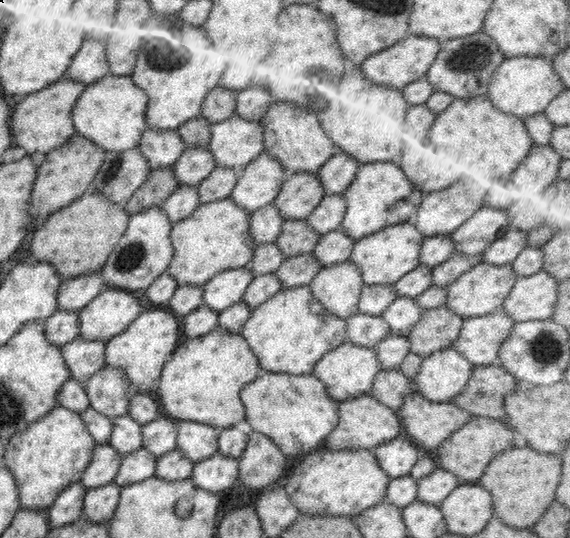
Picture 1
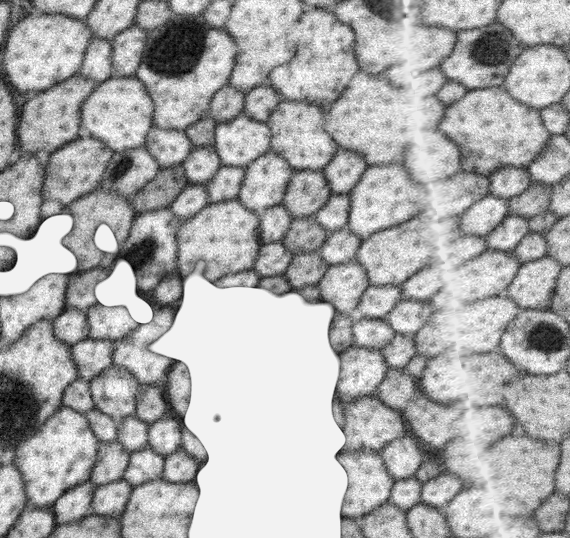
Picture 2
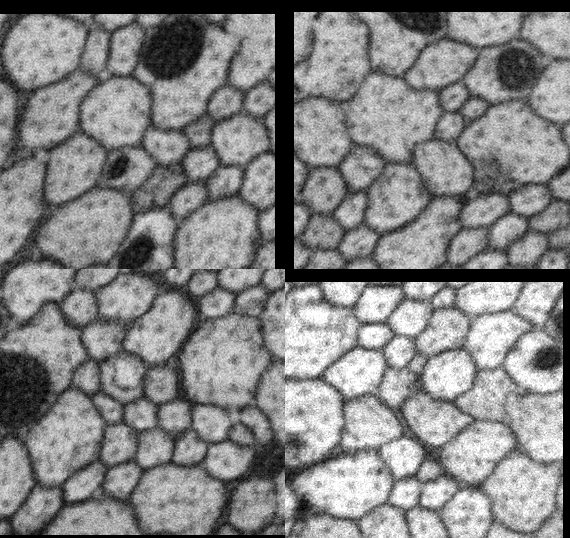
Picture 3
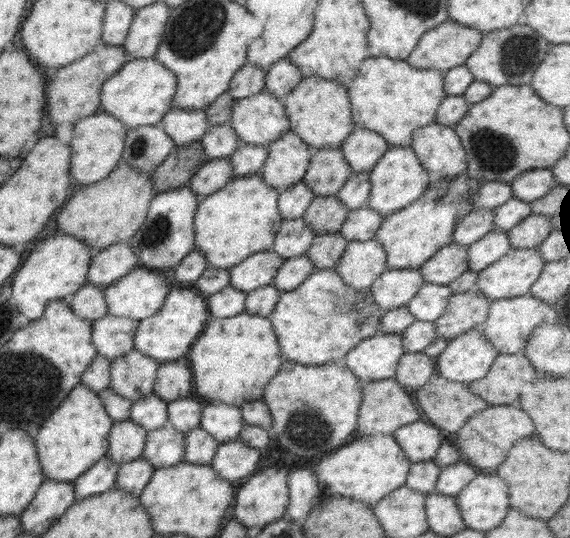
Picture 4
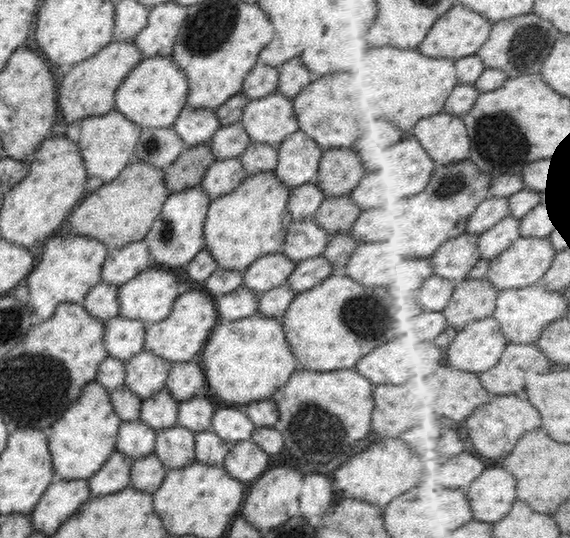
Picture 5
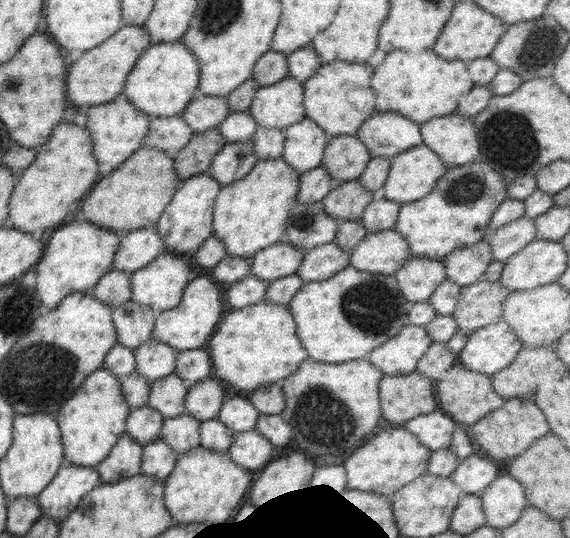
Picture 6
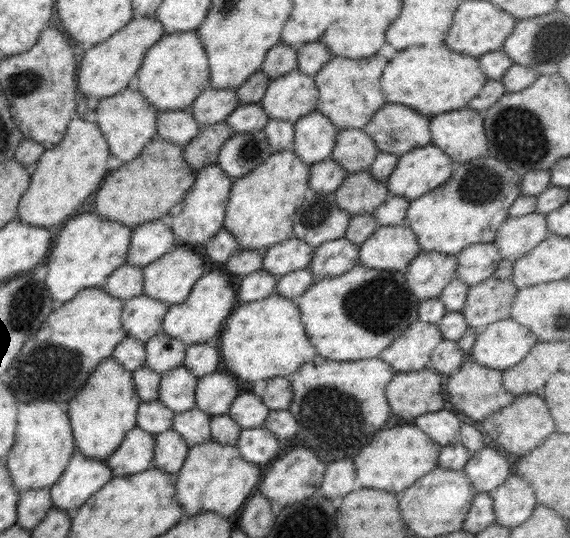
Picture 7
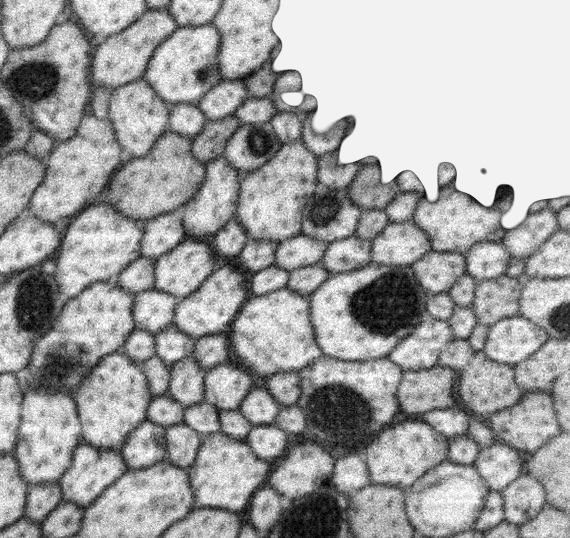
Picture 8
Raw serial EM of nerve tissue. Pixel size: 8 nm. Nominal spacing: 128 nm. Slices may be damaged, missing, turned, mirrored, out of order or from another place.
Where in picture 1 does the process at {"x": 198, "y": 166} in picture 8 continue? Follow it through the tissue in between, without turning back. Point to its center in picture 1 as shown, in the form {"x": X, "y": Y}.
{"x": 76, "y": 240}

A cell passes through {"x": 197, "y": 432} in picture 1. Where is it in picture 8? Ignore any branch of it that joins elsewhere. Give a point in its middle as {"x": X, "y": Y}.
{"x": 259, "y": 407}

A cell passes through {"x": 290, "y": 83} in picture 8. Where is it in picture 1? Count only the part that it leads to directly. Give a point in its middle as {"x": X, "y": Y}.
{"x": 236, "y": 141}

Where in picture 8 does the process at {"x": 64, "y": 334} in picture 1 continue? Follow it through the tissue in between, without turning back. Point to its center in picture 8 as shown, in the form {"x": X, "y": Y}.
{"x": 138, "y": 278}

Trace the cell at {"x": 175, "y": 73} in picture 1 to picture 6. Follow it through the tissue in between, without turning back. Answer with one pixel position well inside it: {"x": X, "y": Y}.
{"x": 233, "y": 26}

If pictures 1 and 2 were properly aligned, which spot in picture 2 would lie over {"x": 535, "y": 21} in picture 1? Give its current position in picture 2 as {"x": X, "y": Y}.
{"x": 539, "y": 15}

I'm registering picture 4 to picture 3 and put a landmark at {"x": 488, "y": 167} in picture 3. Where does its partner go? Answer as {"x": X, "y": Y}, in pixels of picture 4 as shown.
{"x": 480, "y": 155}

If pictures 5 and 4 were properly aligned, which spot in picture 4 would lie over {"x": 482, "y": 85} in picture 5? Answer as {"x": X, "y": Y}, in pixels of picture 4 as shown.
{"x": 483, "y": 92}

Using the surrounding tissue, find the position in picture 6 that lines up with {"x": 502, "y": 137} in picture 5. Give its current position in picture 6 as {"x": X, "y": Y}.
{"x": 503, "y": 144}

